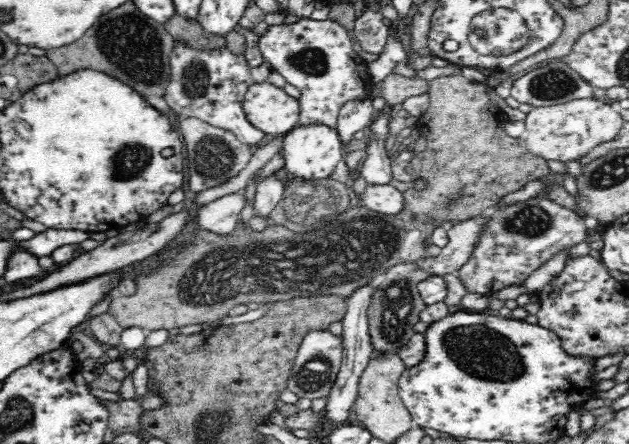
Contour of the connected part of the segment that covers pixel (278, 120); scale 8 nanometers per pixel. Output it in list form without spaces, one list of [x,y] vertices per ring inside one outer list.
[[[267,81],[253,83],[245,94],[243,108],[248,121],[264,134],[287,134],[300,119],[298,100]]]

